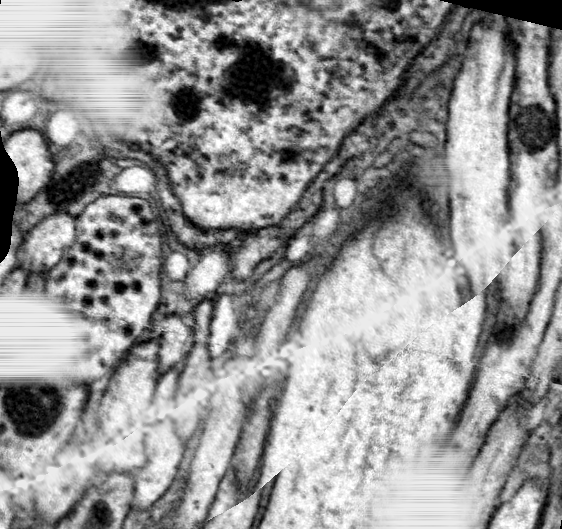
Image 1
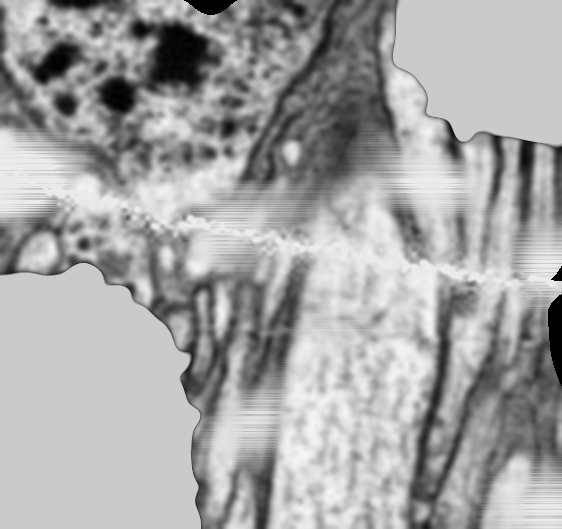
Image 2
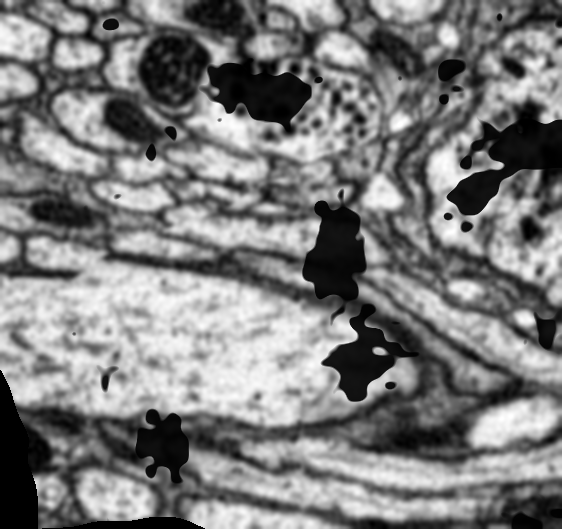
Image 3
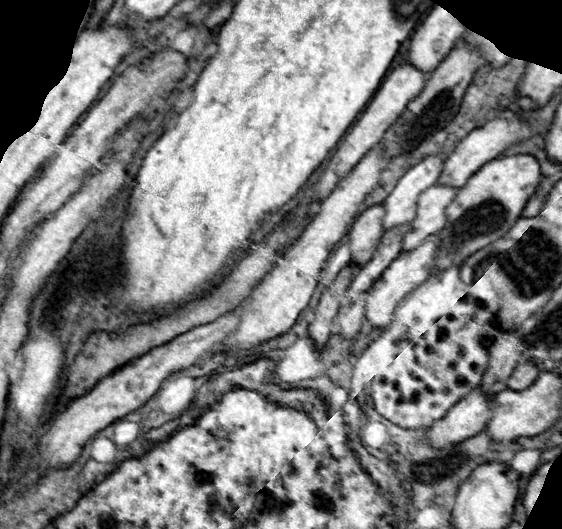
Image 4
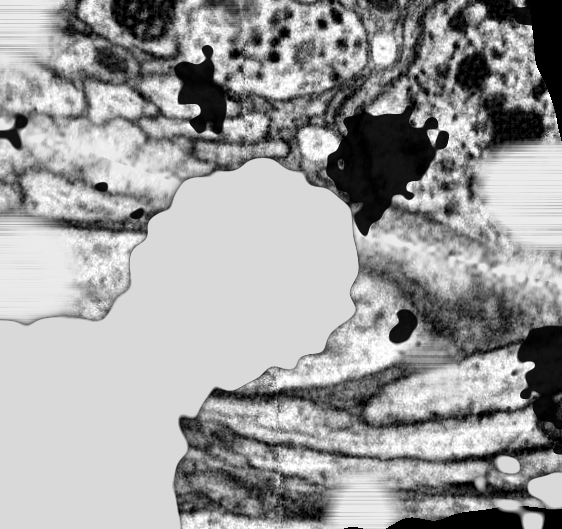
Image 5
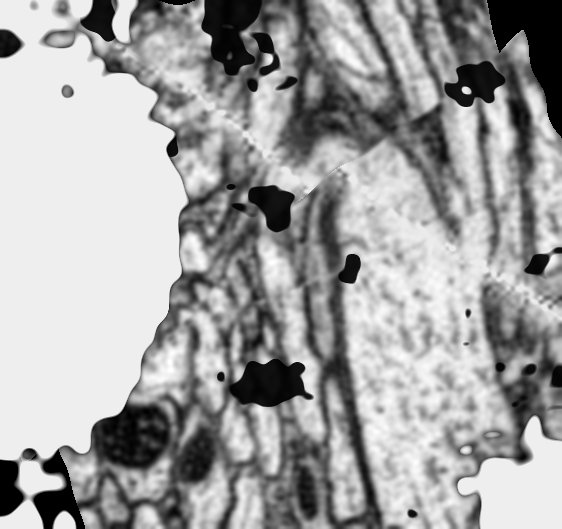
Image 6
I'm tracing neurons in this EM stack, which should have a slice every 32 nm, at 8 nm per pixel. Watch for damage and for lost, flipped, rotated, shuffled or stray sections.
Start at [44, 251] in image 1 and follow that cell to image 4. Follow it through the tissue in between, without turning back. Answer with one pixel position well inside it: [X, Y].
[466, 418]

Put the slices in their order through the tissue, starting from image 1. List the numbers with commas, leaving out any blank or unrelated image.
1, 2, 5, 6, 3, 4

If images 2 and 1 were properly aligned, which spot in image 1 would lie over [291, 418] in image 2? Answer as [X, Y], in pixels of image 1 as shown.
[288, 434]

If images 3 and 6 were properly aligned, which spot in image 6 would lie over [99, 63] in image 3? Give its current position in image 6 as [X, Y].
[151, 502]

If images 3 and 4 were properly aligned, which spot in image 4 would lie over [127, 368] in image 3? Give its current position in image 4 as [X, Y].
[266, 57]

